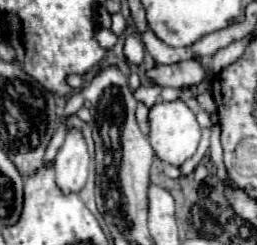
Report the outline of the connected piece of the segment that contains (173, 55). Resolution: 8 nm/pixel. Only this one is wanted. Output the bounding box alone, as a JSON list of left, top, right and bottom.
[139,28,189,62]

